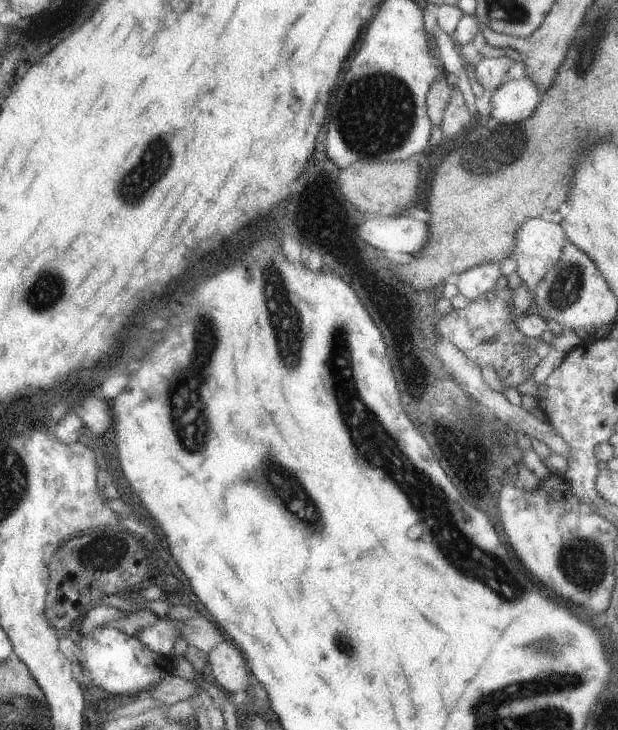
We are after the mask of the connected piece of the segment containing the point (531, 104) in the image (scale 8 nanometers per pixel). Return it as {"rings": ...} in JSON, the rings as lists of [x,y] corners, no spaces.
{"rings":[[[526,75],[501,83],[490,98],[490,115],[498,124],[528,118],[540,102],[540,91]]]}

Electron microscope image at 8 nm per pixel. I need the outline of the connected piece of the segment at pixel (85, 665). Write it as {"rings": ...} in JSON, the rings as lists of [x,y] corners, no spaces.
{"rings":[[[100,625],[85,636],[72,634],[72,641],[79,648],[79,666],[89,674],[91,684],[110,695],[133,696],[162,680],[166,673],[161,669],[161,655],[150,652],[135,636],[116,630],[113,626]]]}

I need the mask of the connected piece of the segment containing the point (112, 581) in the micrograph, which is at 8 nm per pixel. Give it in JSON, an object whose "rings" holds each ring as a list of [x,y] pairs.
{"rings":[[[97,527],[65,540],[49,558],[44,597],[44,616],[56,632],[74,632],[85,613],[105,600],[105,596],[125,595],[138,590],[147,572],[147,554],[137,536],[119,527]]]}

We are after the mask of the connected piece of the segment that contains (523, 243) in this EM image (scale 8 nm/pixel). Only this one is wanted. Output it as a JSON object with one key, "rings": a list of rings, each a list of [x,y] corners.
{"rings":[[[541,218],[525,220],[513,234],[512,258],[515,261],[514,274],[523,282],[527,291],[532,293],[537,282],[554,266],[567,240],[563,238],[561,228]]]}

